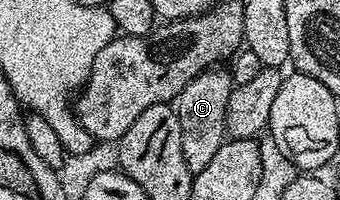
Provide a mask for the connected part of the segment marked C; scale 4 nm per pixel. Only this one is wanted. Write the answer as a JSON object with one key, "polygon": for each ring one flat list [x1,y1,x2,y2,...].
{"polygon":[[228,67,209,68,196,76,178,94,175,107,179,118,179,134,183,137,183,158,193,173,205,169,211,158,223,146,227,139,227,102,231,98,235,85]]}

